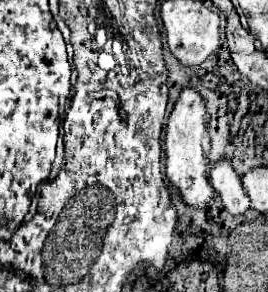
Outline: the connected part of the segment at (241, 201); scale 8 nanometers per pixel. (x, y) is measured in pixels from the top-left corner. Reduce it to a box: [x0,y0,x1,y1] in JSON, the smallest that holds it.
[209,158,249,214]

